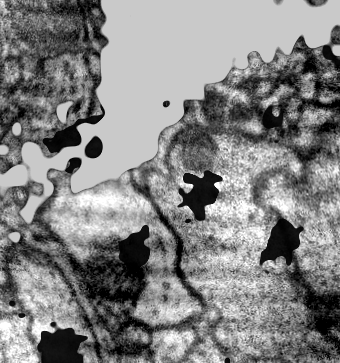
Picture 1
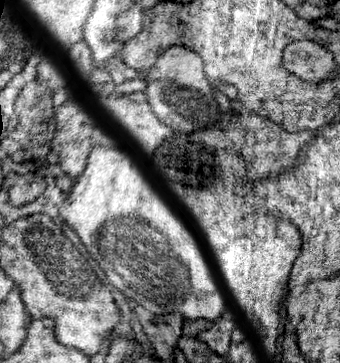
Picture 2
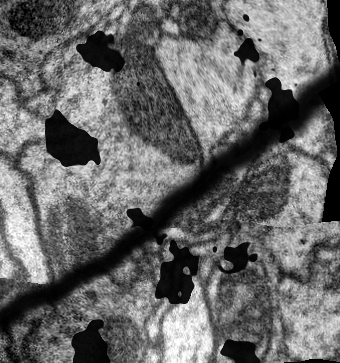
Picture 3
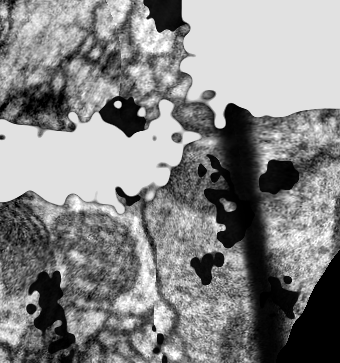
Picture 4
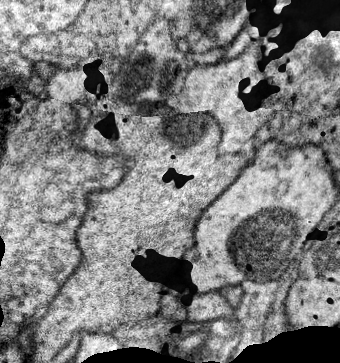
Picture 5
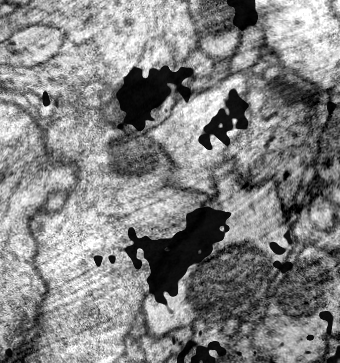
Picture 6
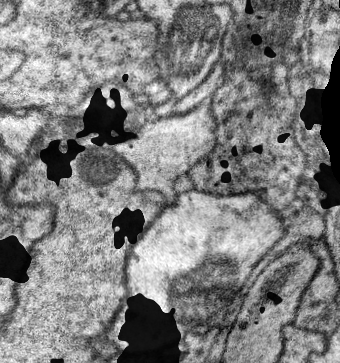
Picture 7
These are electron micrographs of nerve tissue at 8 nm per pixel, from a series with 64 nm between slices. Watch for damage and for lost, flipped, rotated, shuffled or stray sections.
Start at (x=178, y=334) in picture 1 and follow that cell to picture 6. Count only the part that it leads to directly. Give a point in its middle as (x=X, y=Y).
(x=156, y=353)

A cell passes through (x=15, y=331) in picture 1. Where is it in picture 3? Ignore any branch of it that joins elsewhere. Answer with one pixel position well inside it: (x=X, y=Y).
(x=319, y=322)

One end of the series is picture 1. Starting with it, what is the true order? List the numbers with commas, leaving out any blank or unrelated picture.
1, 7, 5, 6, 2, 4, 3

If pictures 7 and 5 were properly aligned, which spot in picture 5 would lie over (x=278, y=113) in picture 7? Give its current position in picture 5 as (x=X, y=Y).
(x=327, y=72)

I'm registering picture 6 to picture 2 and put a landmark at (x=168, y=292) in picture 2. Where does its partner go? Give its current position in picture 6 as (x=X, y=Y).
(x=211, y=297)

